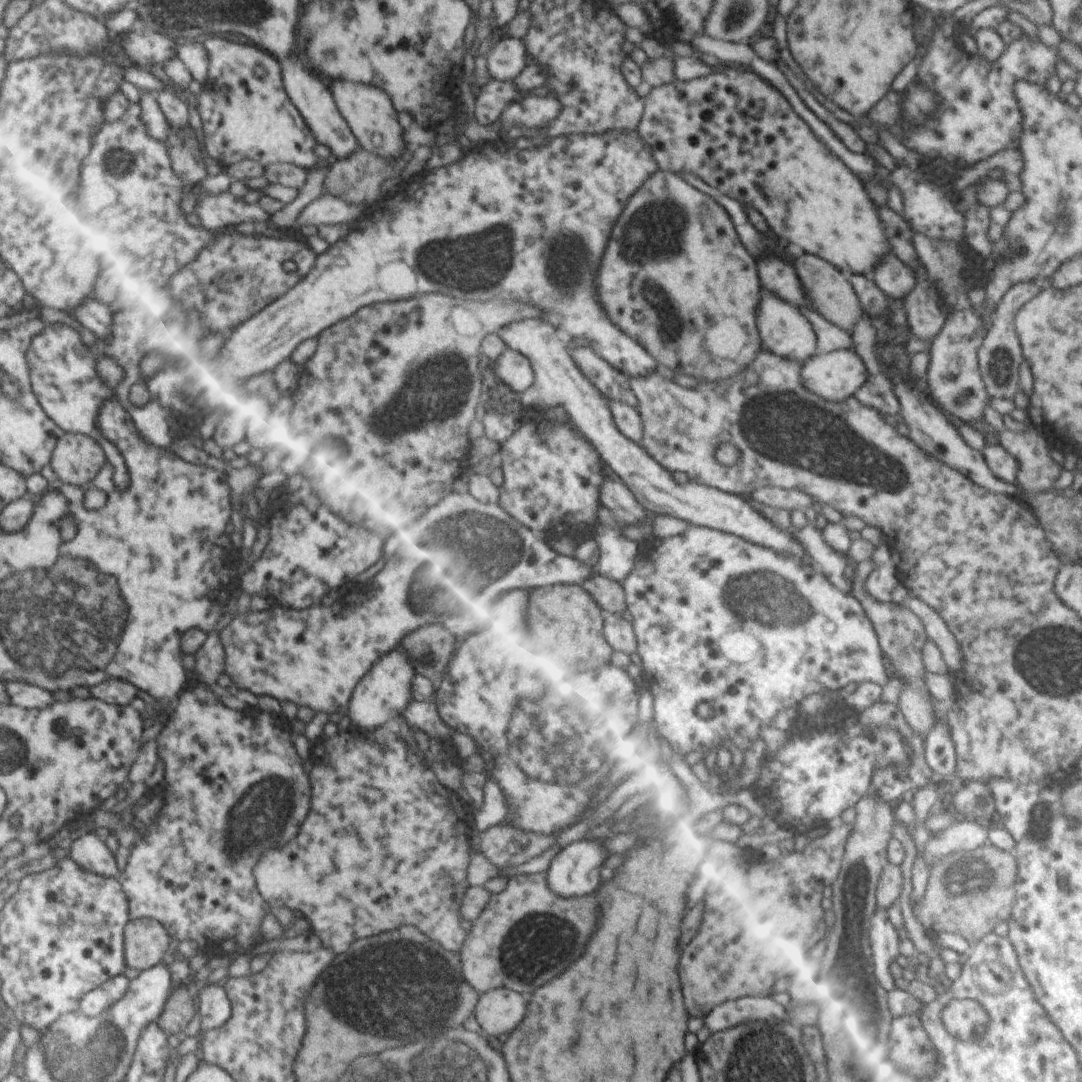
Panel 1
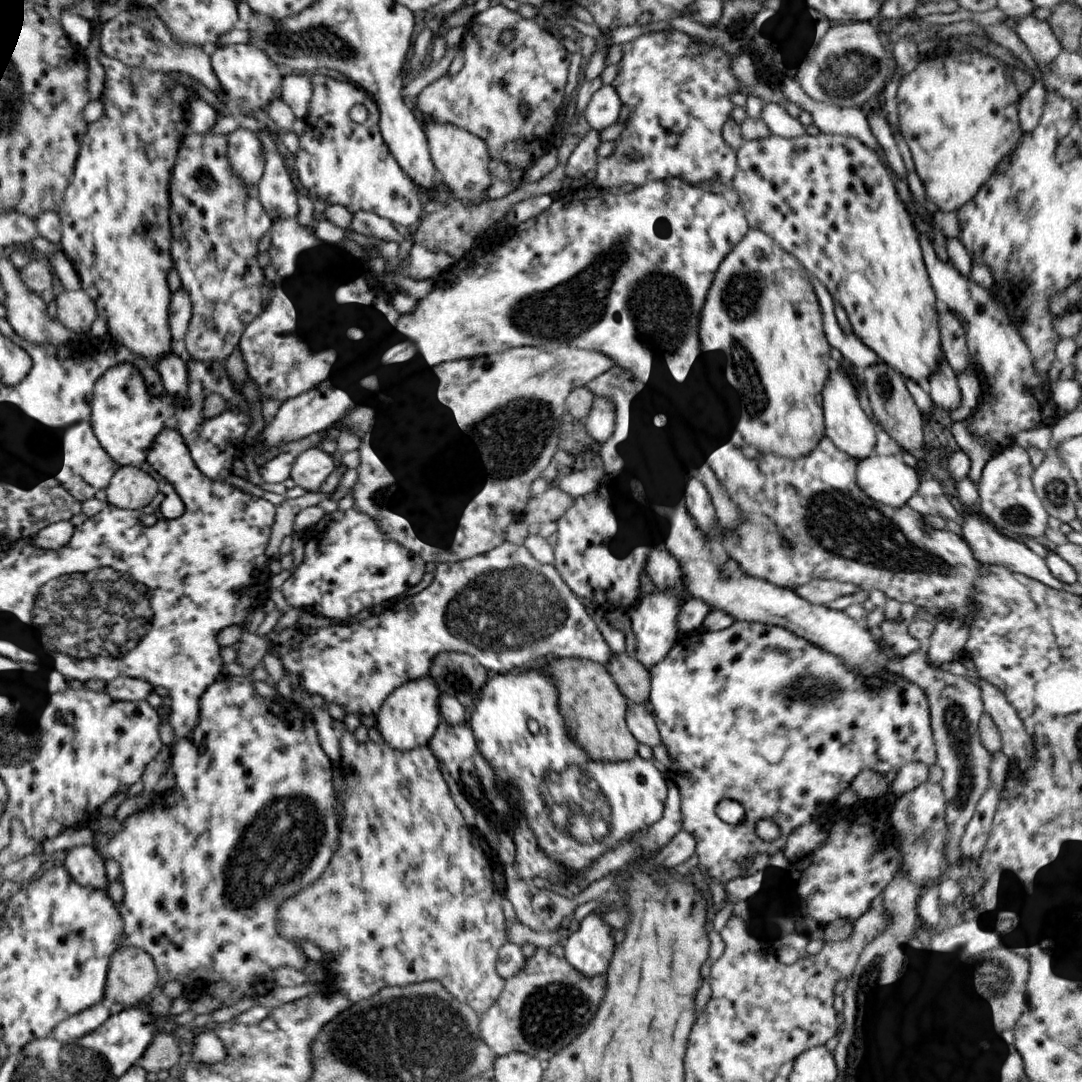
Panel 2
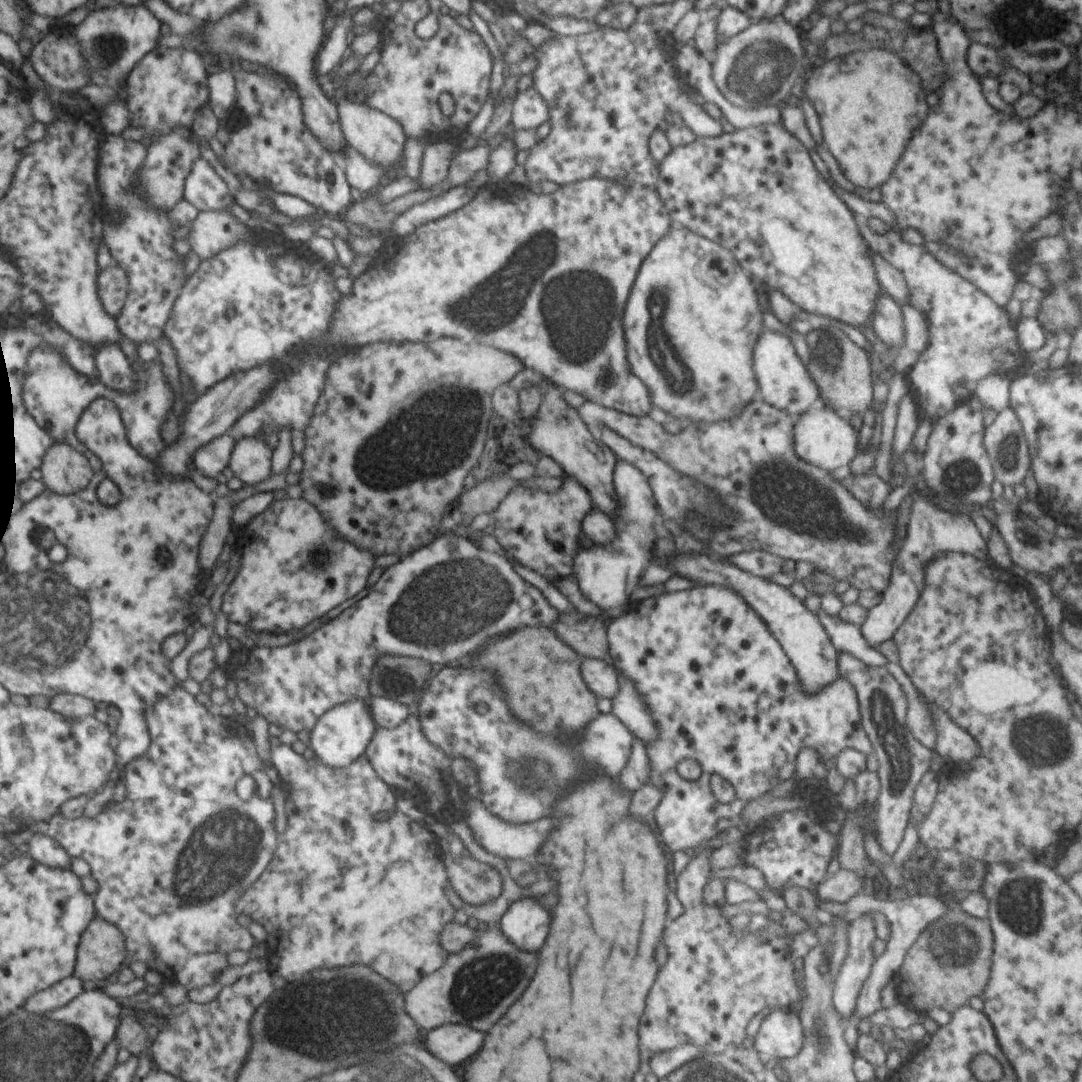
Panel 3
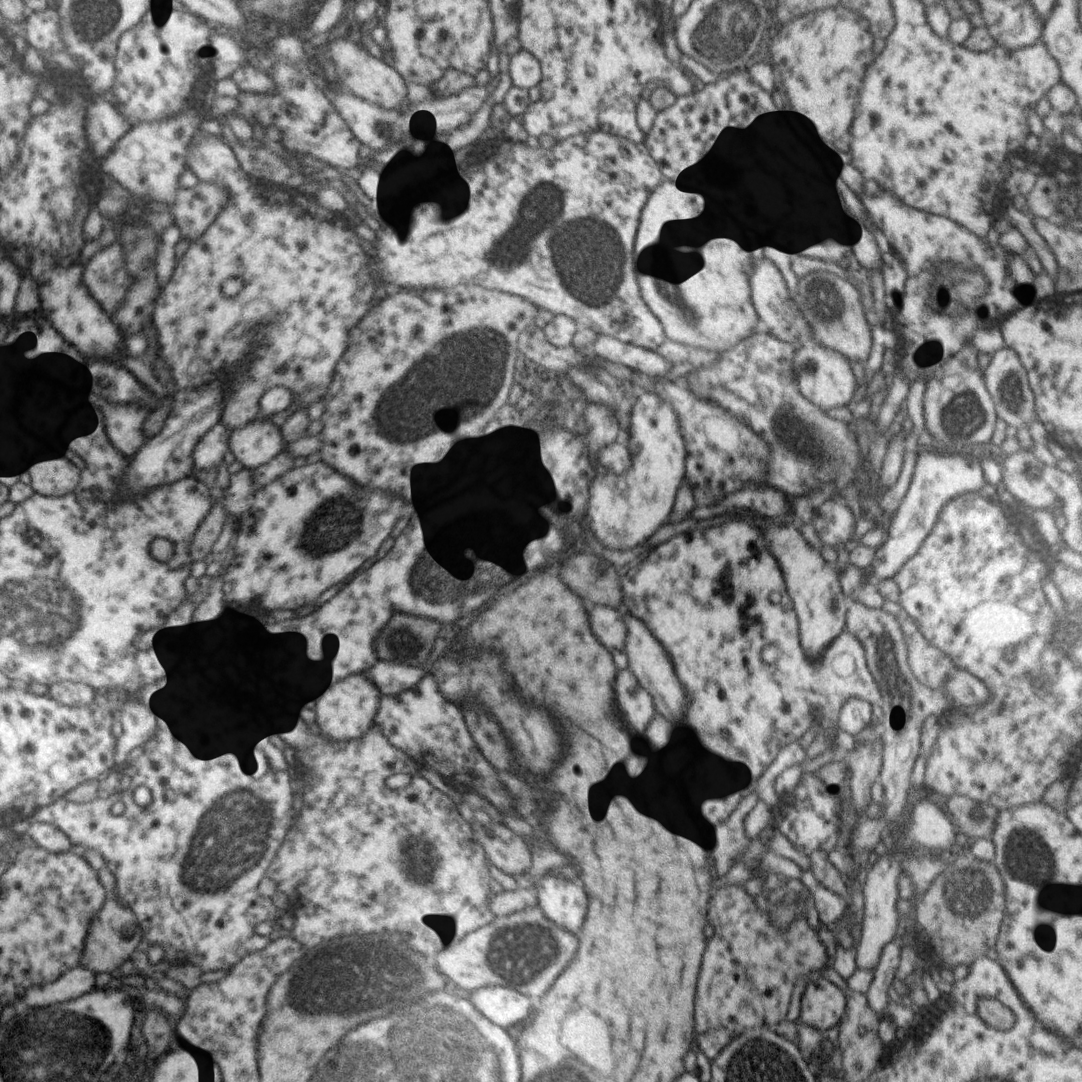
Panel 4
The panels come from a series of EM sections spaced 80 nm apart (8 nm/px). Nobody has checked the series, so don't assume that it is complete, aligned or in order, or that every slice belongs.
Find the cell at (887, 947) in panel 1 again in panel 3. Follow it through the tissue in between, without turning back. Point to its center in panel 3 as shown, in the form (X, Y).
(856, 967)

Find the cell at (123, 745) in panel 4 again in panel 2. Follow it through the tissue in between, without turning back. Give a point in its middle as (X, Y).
(74, 606)

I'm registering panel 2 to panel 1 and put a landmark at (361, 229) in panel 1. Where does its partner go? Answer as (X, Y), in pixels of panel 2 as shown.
(446, 285)

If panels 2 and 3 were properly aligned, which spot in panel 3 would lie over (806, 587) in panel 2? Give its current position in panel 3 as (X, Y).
(751, 558)

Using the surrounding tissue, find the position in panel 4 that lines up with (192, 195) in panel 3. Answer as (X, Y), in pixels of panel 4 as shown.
(193, 162)

